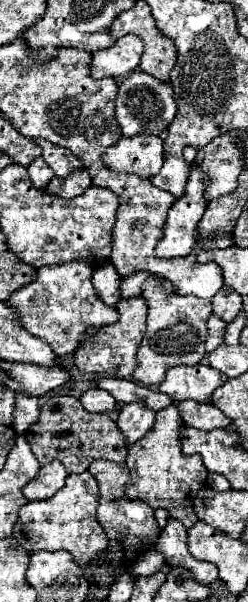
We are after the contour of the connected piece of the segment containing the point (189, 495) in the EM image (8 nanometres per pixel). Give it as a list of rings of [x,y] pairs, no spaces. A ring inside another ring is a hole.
[[[175,405],[161,409],[157,413],[155,425],[143,441],[137,441],[129,447],[127,453],[127,467],[131,473],[129,483],[125,485],[127,499],[139,499],[147,503],[151,509],[167,509],[171,519],[177,519],[191,529],[197,523],[197,515],[193,511],[195,493],[205,485],[209,471],[205,469],[199,455],[183,455],[179,449],[179,431],[183,429],[183,421],[179,421],[179,413]]]

